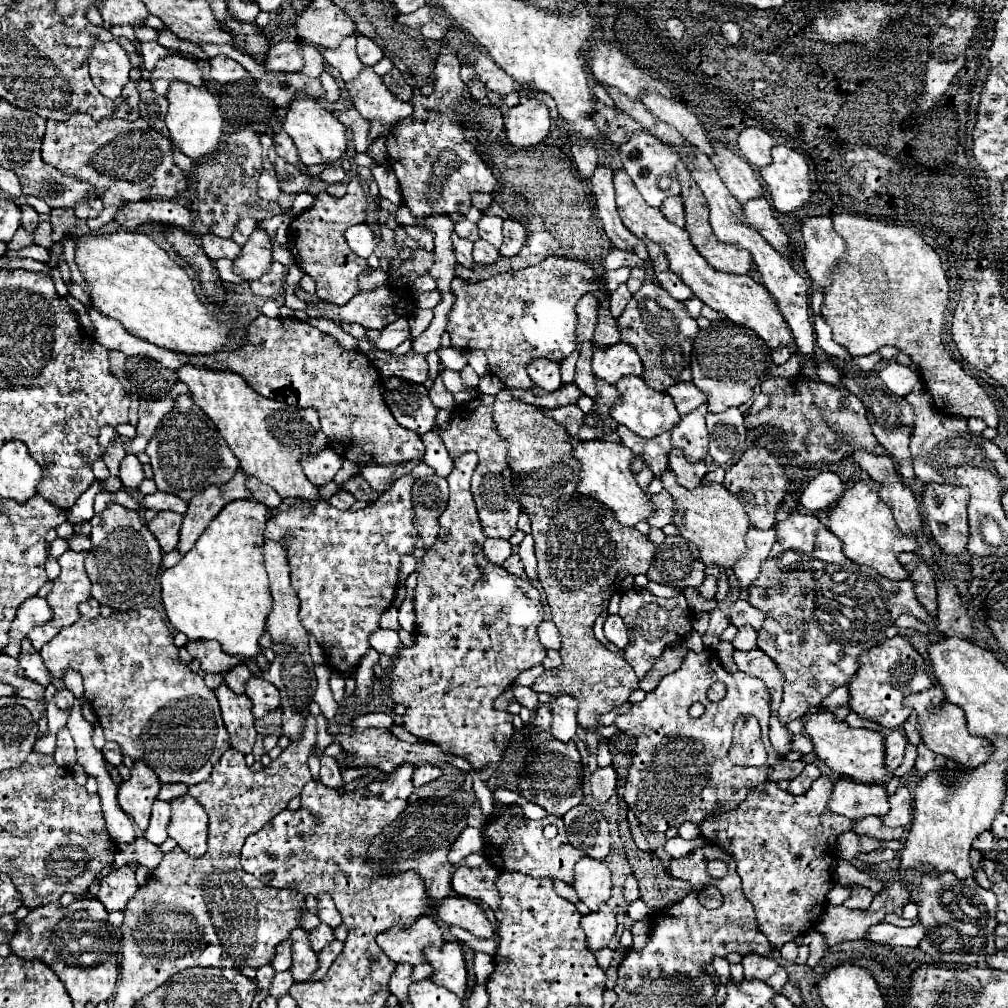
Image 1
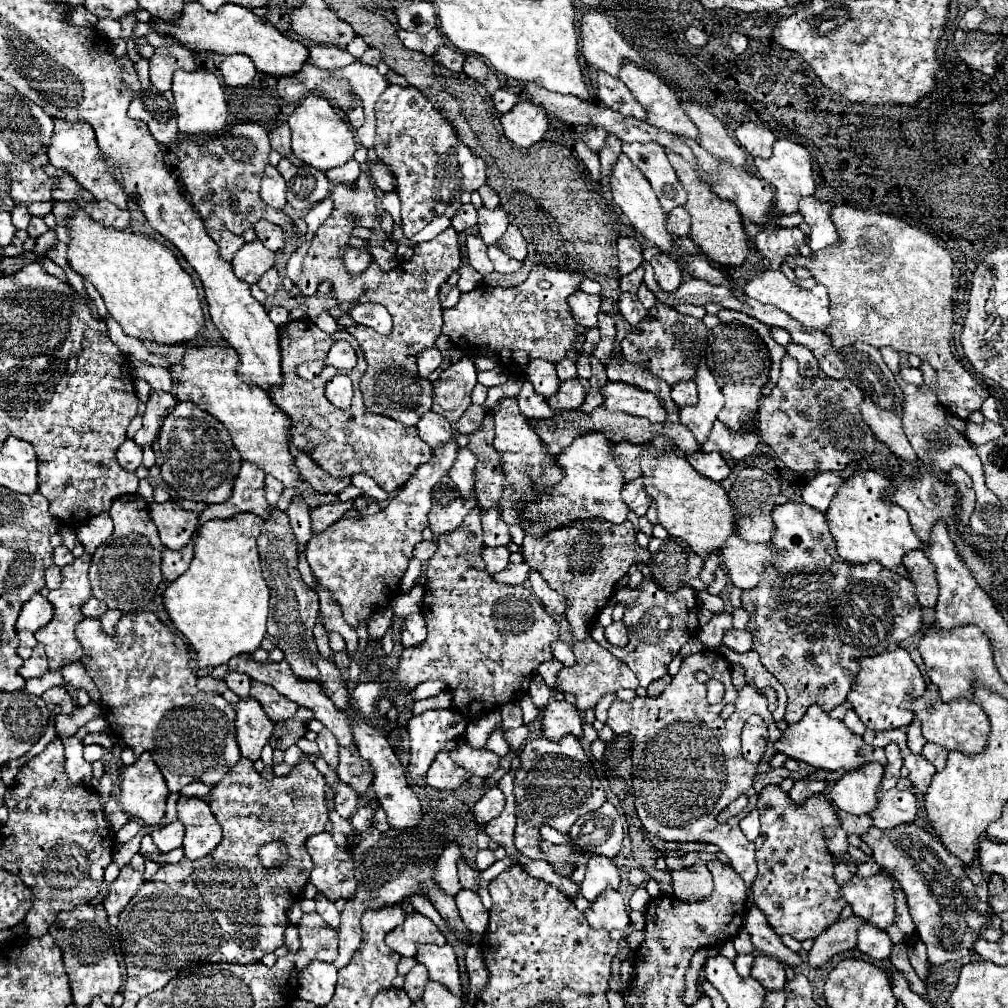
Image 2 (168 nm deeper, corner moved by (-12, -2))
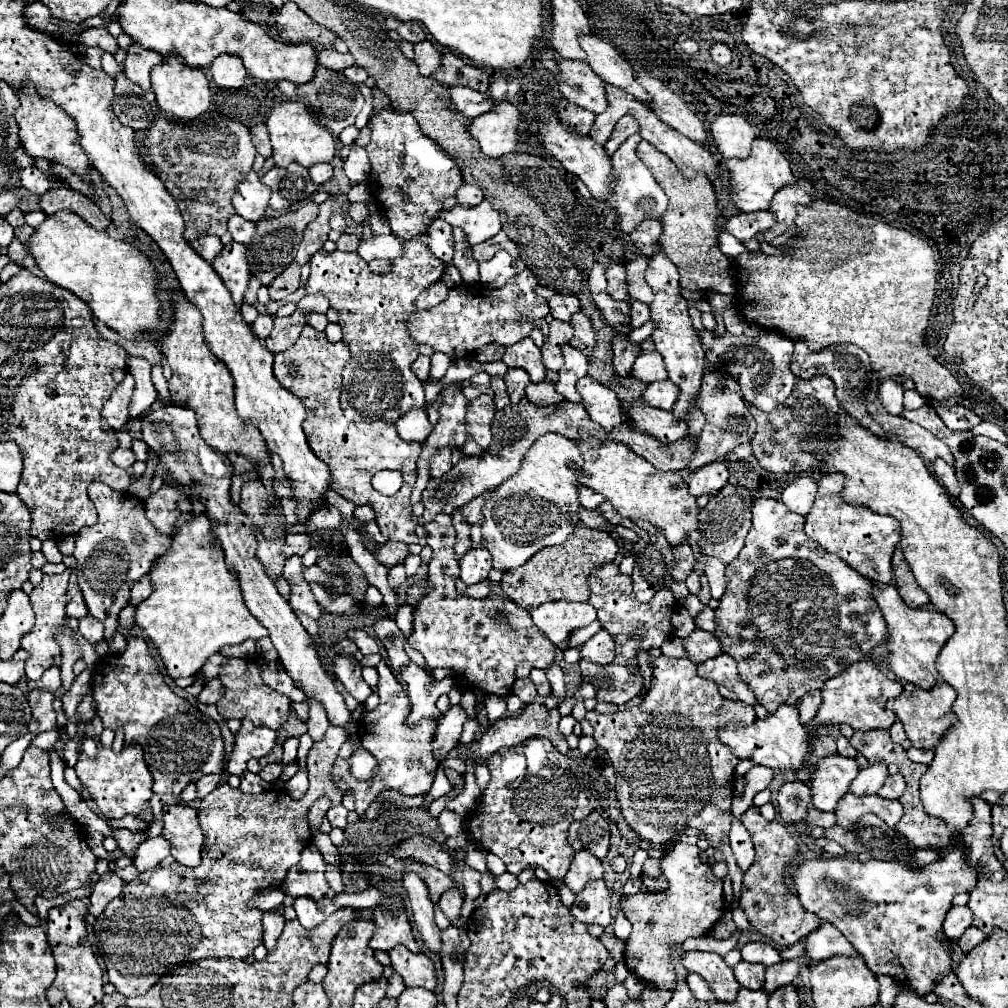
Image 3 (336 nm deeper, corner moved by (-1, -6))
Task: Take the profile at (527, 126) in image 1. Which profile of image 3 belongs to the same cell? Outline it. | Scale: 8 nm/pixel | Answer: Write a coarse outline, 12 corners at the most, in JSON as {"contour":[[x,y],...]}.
{"contour":[[501,102],[471,122],[487,156],[515,150],[521,112]]}

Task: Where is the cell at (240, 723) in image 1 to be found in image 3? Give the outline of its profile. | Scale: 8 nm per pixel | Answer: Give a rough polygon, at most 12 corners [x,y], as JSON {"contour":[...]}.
{"contour":[[243,718],[227,760],[227,772],[241,776],[249,758],[275,746],[277,732]]}

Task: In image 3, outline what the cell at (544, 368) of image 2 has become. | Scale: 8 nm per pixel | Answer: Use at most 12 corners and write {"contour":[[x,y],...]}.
{"contour":[[523,368],[505,374],[511,402],[519,404],[531,380]]}

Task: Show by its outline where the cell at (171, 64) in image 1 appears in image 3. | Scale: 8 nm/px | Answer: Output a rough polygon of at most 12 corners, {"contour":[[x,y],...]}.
{"contour":[[133,42],[123,72],[143,90],[163,56]]}

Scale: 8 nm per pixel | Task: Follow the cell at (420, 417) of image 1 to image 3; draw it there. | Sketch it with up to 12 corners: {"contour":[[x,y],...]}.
{"contour":[[427,234],[389,274],[319,250],[295,302],[321,294],[351,350],[349,422],[397,422],[425,404],[411,372],[415,298],[445,264]]}

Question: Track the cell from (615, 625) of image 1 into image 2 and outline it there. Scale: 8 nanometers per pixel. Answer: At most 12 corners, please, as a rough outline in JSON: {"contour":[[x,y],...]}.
{"contour":[[612,622],[604,636],[612,646],[624,648],[628,632],[622,622]]}

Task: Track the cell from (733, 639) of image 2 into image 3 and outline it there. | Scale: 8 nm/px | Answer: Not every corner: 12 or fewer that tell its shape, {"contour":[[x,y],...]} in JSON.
{"contour":[[695,628],[685,638],[689,658],[697,664],[723,654],[713,632]]}

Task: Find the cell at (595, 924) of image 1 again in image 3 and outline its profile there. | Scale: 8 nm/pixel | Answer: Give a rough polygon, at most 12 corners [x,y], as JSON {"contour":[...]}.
{"contour":[[593,880],[575,898],[571,916],[607,928],[611,894]]}

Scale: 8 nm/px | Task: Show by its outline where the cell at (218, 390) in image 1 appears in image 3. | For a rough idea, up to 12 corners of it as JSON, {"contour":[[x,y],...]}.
{"contour":[[187,300],[161,348],[169,394],[203,440],[253,466],[271,454],[235,412],[231,374],[211,356]]}

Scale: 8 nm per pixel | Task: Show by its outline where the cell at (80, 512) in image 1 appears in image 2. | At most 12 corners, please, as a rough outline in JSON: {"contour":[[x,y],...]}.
{"contour":[[89,554],[62,568],[50,590],[54,618],[36,632],[48,668],[80,662],[80,604],[92,596]]}

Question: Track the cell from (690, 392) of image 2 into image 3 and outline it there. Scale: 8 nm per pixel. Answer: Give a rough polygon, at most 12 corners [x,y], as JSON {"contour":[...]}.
{"contour":[[671,380],[649,384],[647,404],[673,410],[679,388]]}

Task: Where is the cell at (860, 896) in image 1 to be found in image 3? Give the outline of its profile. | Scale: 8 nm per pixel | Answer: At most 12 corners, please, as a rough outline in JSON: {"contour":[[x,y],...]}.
{"contour":[[817,858],[791,876],[871,972],[919,996],[951,968],[939,932],[977,868]]}

